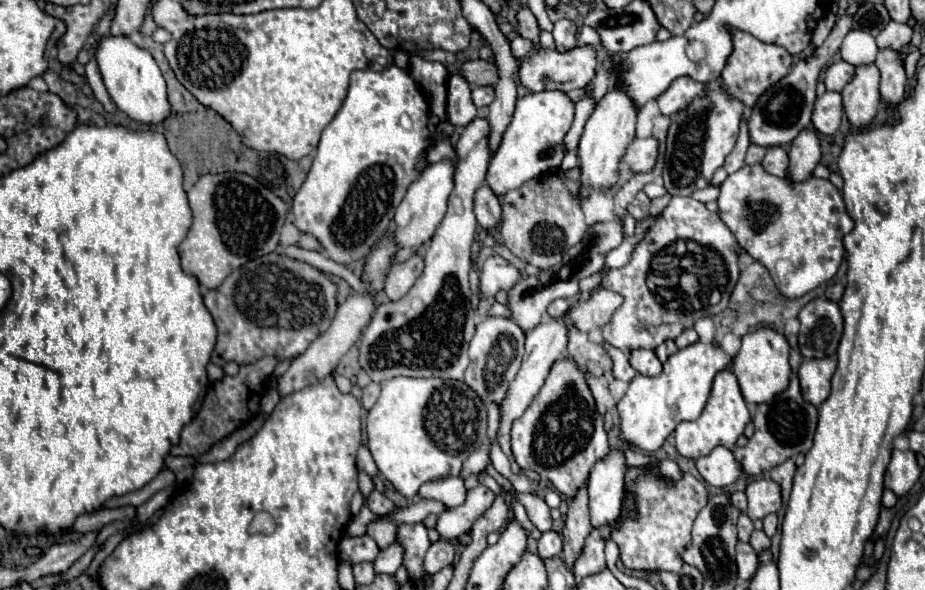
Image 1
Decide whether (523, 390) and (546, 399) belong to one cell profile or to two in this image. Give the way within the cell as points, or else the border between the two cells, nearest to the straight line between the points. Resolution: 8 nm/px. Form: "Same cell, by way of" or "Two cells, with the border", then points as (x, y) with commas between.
Two cells, with the border (519, 418), (523, 416), (525, 410), (529, 408), (535, 396), (543, 388), (543, 384), (545, 384), (545, 380), (549, 377), (550, 371)

